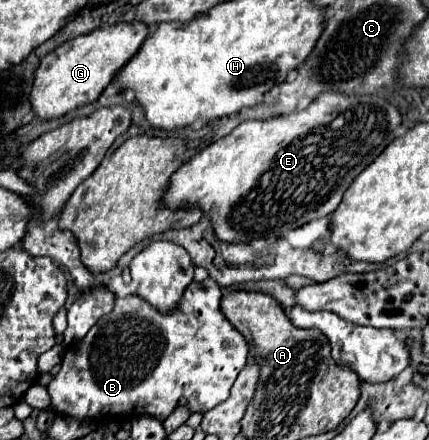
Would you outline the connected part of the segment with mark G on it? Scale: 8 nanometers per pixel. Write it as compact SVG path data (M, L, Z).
M145 23L105 25L87 35L69 39L55 51L45 55L41 59L33 91L29 95L35 117L53 119L81 105L93 103L103 93L103 89L115 79L115 75L123 69L123 65L131 59L131 55L139 51L147 35L149 27L145 27Z

